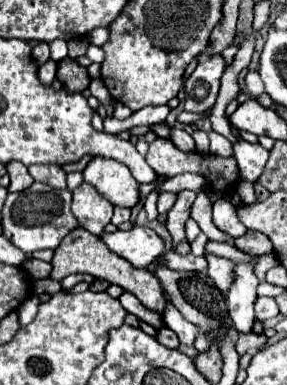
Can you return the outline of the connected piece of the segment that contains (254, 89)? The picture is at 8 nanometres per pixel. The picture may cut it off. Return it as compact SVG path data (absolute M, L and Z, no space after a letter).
M248 71L246 75L246 85L248 85L248 91L252 95L252 99L256 99L260 93L264 93L264 85L262 85L262 79L256 71Z

